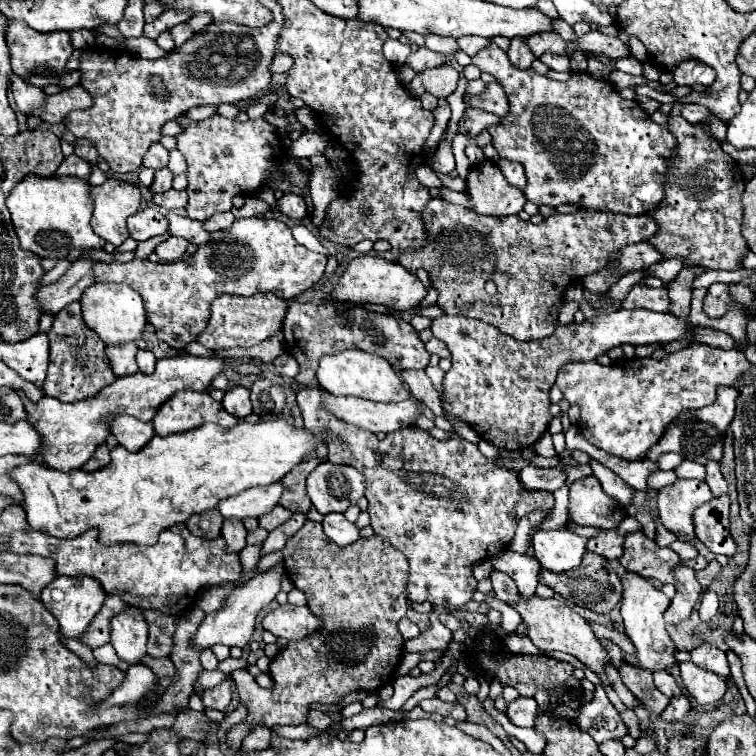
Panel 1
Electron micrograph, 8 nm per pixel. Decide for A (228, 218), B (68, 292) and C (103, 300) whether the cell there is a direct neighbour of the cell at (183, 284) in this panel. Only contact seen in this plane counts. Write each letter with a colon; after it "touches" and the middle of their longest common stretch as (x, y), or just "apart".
A: touches (225, 229)
B: touches (92, 272)
C: touches (131, 289)

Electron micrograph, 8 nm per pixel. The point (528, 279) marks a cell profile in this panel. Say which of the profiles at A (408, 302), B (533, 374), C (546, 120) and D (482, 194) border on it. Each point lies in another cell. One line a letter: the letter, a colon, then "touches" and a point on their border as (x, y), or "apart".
A: touches (406, 268)
B: touches (499, 329)
C: touches (599, 210)
D: touches (490, 215)

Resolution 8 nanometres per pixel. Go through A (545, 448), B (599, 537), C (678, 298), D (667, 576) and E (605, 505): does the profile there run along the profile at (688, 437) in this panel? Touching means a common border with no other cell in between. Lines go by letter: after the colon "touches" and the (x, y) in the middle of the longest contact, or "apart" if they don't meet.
A: apart
B: apart
C: apart
D: apart
E: apart

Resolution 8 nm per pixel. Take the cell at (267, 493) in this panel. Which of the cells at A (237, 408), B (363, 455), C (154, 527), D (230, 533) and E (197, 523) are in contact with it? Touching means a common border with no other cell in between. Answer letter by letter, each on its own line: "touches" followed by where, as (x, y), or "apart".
A: apart
B: apart
C: touches (246, 489)
D: touches (233, 518)
E: touches (220, 513)

